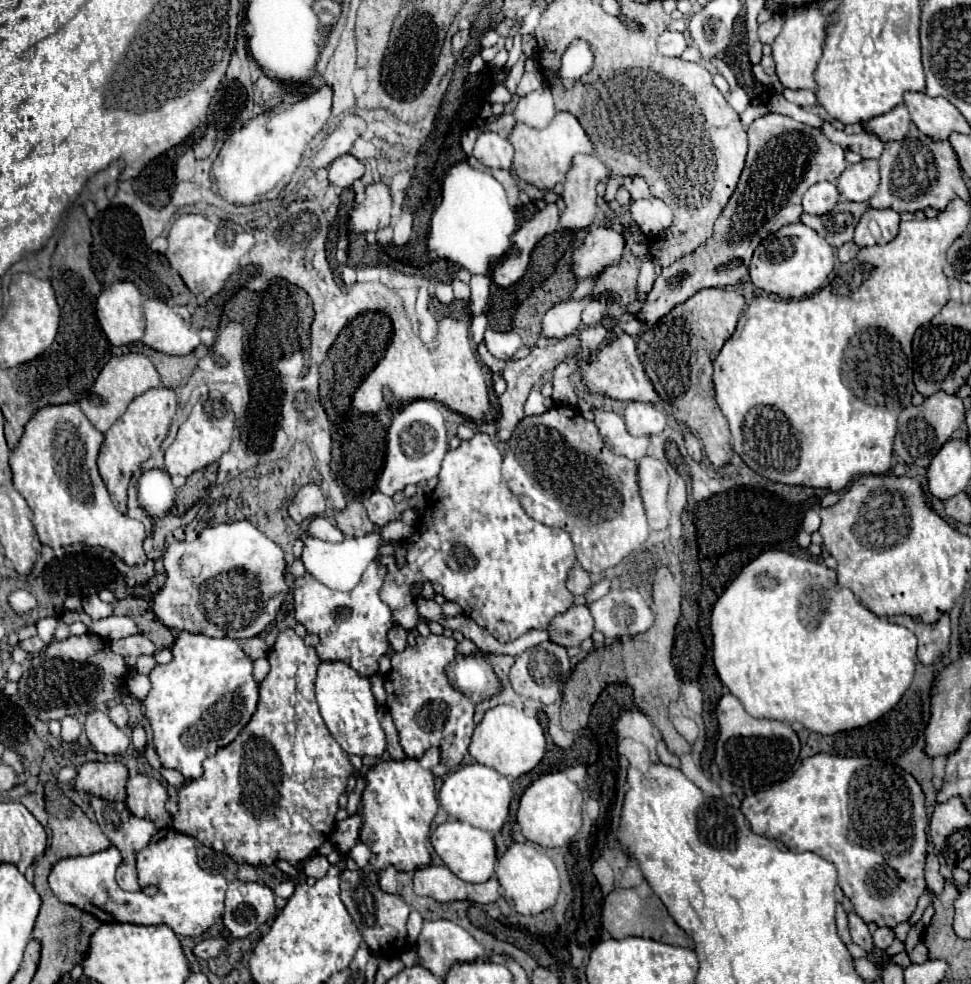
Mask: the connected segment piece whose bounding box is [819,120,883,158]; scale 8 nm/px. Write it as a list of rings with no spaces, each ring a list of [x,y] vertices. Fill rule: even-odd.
[[[823,120],[821,128],[819,128],[829,140],[837,142],[839,146],[847,148],[847,150],[853,150],[853,152],[859,152],[863,158],[879,158],[881,152],[883,152],[883,142],[879,140],[879,136],[875,136],[873,132],[859,132],[859,134],[845,134],[841,130],[835,130],[831,126],[831,122]]]

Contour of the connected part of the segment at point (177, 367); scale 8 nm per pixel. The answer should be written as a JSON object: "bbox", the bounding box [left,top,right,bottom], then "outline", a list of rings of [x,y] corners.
{"bbox":[129,342,199,388],"outline":[[[141,342],[131,344],[129,350],[145,354],[153,362],[157,372],[161,374],[161,382],[163,382],[165,388],[179,388],[181,384],[185,384],[187,378],[197,368],[197,362],[199,362],[199,358],[195,354],[189,354],[189,356],[169,356],[169,354],[157,352],[157,350],[153,350],[153,348],[149,348],[149,346],[141,344]]]}

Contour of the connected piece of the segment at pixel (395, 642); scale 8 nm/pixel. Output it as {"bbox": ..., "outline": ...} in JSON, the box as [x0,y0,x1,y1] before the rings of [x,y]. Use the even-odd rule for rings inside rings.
{"bbox":[389,624,409,652],"outline":[[[395,624],[389,630],[389,644],[391,644],[393,652],[403,652],[405,650],[405,646],[407,646],[407,634],[409,634],[409,630],[401,628],[399,624]]]}

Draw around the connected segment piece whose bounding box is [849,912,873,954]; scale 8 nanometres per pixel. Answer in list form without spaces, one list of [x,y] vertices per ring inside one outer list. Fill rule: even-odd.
[[[853,912],[849,914],[849,932],[851,932],[851,940],[861,946],[867,954],[873,950],[873,940],[871,940],[871,934],[867,930],[867,924]]]

